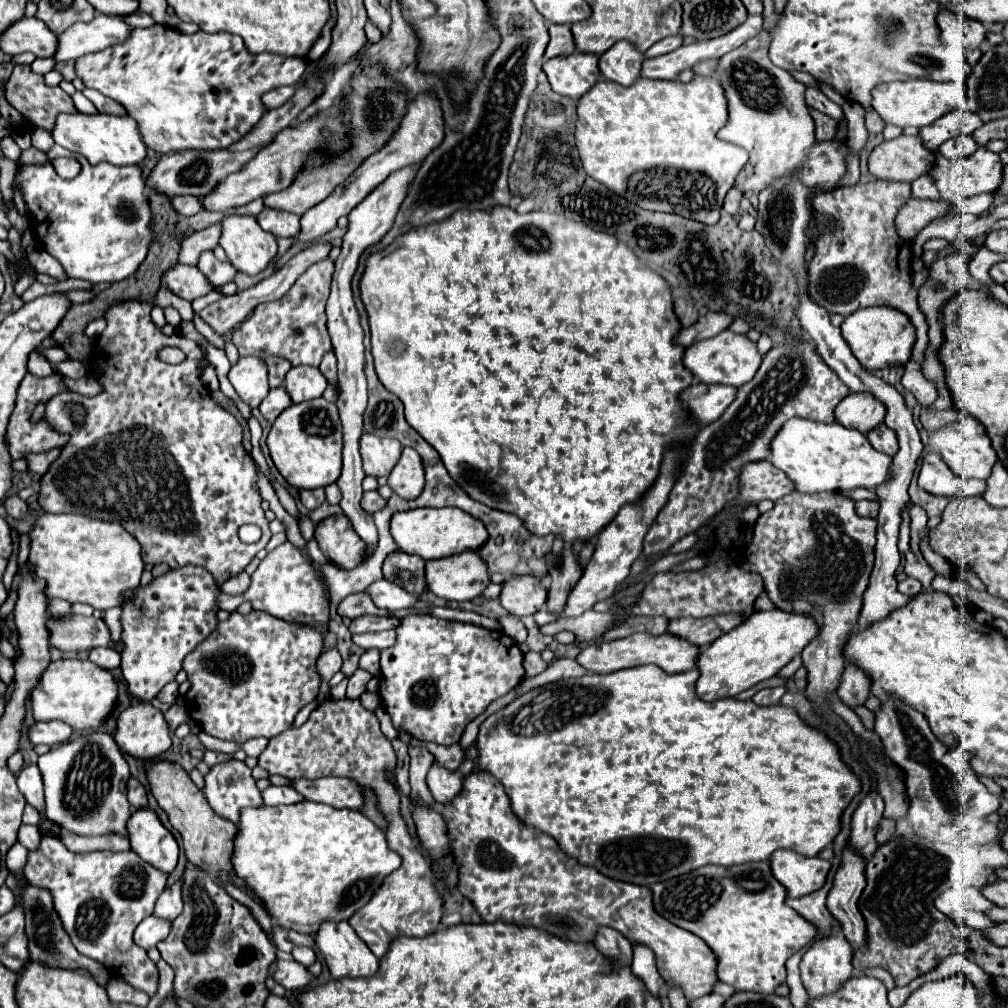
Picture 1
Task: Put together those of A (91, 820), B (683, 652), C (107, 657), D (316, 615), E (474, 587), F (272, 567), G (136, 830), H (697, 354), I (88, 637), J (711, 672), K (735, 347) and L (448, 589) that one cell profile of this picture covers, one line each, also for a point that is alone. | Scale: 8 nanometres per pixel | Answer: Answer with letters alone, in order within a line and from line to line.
A
B
C
D F
E L
G
H K
I
J

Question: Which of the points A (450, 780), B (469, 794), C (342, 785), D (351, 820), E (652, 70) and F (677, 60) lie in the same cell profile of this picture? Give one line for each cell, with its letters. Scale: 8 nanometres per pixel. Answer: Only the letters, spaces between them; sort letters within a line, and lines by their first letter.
A
B
C
D
E F

